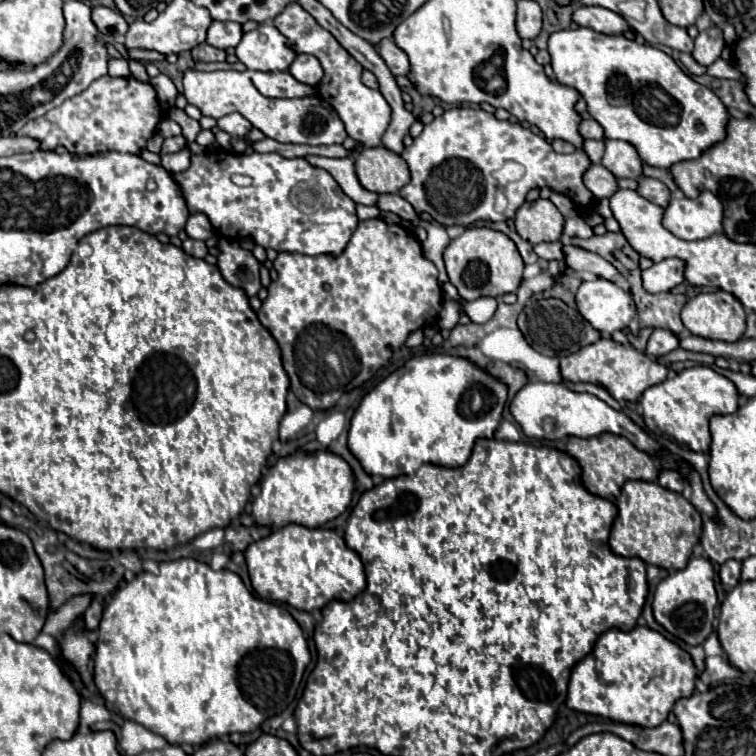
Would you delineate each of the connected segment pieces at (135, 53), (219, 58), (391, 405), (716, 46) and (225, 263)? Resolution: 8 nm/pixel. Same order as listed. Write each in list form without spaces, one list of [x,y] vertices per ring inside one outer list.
[[[126,50],[128,58],[134,58],[134,60],[146,60],[146,62],[156,62],[156,60],[162,60],[164,54],[158,54],[158,52],[148,52],[148,50]]]
[[[206,42],[192,48],[192,58],[198,62],[226,62],[226,52],[220,50],[220,48],[214,48],[214,46],[208,46]]]
[[[448,354],[414,356],[362,398],[350,422],[348,448],[368,474],[378,474],[382,478],[396,478],[402,474],[402,468],[418,468],[426,462],[458,468],[470,458],[472,446],[478,438],[494,438],[502,420],[506,398],[508,386],[504,386],[498,378],[492,378],[486,370],[472,366],[466,358]]]
[[[710,26],[706,30],[702,30],[698,34],[698,38],[694,40],[694,50],[692,50],[692,58],[702,64],[702,66],[710,66],[712,62],[716,62],[720,58],[720,52],[724,48],[724,38],[722,38],[722,30],[718,26]]]
[[[220,238],[220,256],[218,256],[218,268],[224,276],[224,280],[232,286],[242,288],[248,296],[256,296],[260,286],[260,264],[252,256],[250,250],[244,250],[234,240]]]

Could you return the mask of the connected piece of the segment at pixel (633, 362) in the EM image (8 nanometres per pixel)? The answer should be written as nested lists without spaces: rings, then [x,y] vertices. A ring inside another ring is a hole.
[[[600,338],[594,344],[580,348],[574,354],[568,354],[560,360],[560,374],[568,382],[590,382],[604,386],[618,402],[636,402],[642,392],[654,384],[660,384],[668,376],[668,368],[654,358],[646,356],[632,346],[624,346],[614,342],[612,338]]]

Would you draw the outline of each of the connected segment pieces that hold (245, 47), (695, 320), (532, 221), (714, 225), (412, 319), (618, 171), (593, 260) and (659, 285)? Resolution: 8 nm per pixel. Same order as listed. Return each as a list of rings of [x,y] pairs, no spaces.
[[[262,24],[242,36],[236,56],[248,70],[286,72],[298,54],[274,24]]]
[[[724,290],[698,294],[682,308],[684,326],[702,338],[736,342],[746,330],[746,312],[740,300]]]
[[[538,198],[536,202],[524,202],[518,208],[514,224],[520,238],[528,240],[530,244],[554,242],[562,236],[564,216],[556,210],[556,206],[550,200]]]
[[[702,192],[696,200],[672,197],[662,226],[682,240],[710,238],[722,230],[722,202],[712,192]]]
[[[382,218],[360,222],[358,228],[356,228],[356,232],[352,234],[348,246],[344,248],[344,252],[338,258],[330,258],[330,256],[316,256],[316,258],[312,258],[312,256],[300,256],[300,254],[280,252],[278,258],[276,258],[276,262],[274,262],[274,268],[278,272],[278,280],[274,280],[268,286],[268,298],[264,300],[262,308],[257,312],[257,316],[260,318],[262,326],[268,328],[270,334],[276,338],[278,346],[282,350],[282,362],[284,362],[284,370],[286,370],[286,374],[290,378],[292,392],[298,396],[300,402],[304,402],[312,410],[314,408],[316,410],[328,410],[328,408],[332,408],[342,394],[346,394],[348,390],[352,390],[352,388],[360,386],[362,382],[366,382],[368,378],[372,378],[374,372],[378,372],[378,368],[384,366],[390,360],[390,356],[406,342],[408,334],[412,330],[424,328],[426,324],[432,324],[438,318],[438,312],[442,308],[442,288],[438,284],[438,270],[436,270],[436,266],[422,254],[422,246],[414,238],[412,232],[404,230],[398,224],[386,224]]]
[[[606,140],[606,152],[602,164],[616,178],[638,178],[642,176],[642,160],[636,148],[624,140]]]
[[[564,246],[564,260],[572,270],[588,270],[600,278],[606,278],[606,280],[614,280],[614,276],[620,274],[602,256],[598,256],[594,252],[586,252],[578,246]]]
[[[678,258],[662,260],[642,272],[642,282],[650,294],[668,292],[684,282],[684,262],[680,262]]]

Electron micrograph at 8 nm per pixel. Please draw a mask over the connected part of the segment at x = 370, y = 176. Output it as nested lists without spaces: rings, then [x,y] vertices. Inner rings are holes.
[[[384,146],[362,150],[356,156],[356,176],[366,190],[376,194],[396,194],[410,182],[408,164]]]

